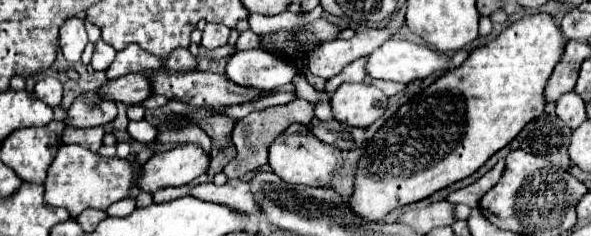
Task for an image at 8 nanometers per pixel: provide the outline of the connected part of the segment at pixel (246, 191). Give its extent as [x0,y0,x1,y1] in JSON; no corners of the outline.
[190,179,260,215]

